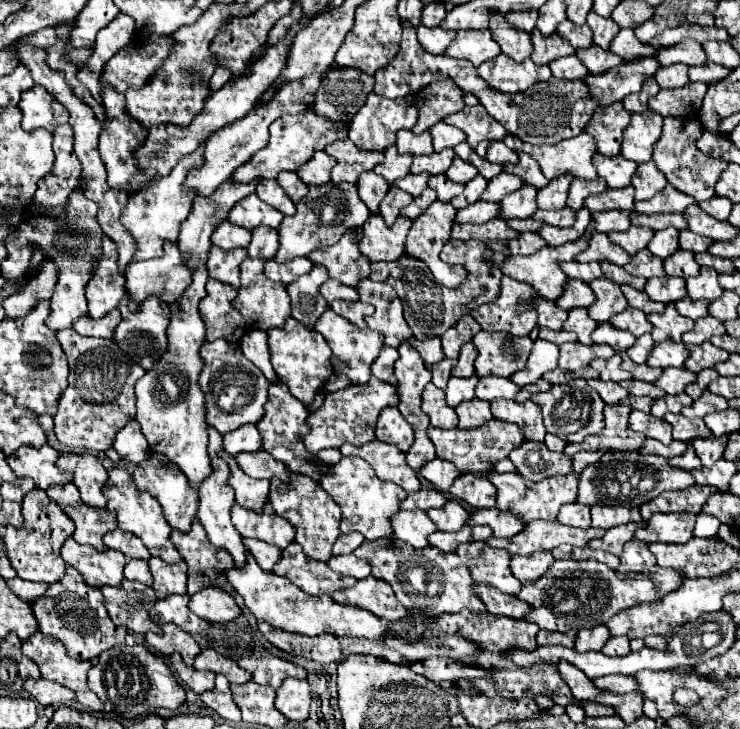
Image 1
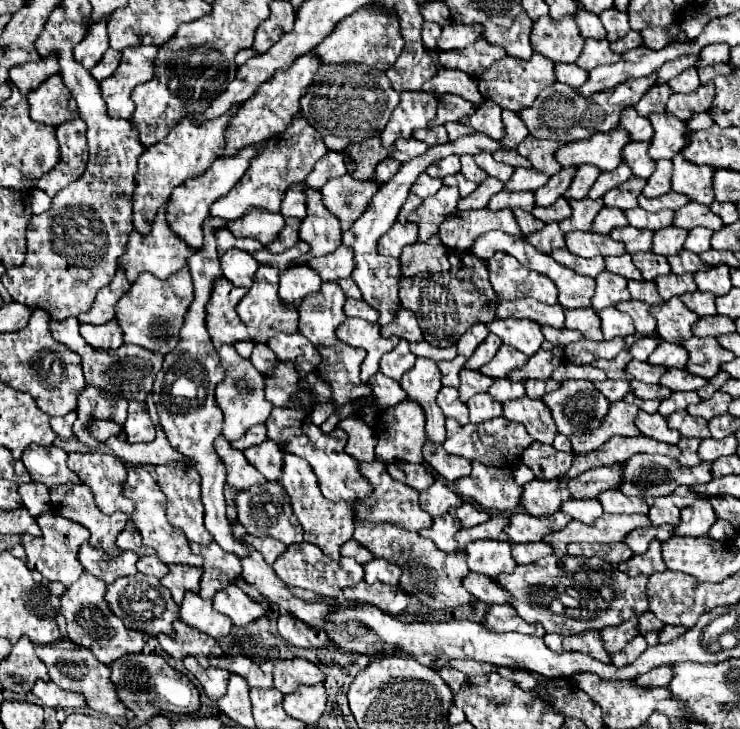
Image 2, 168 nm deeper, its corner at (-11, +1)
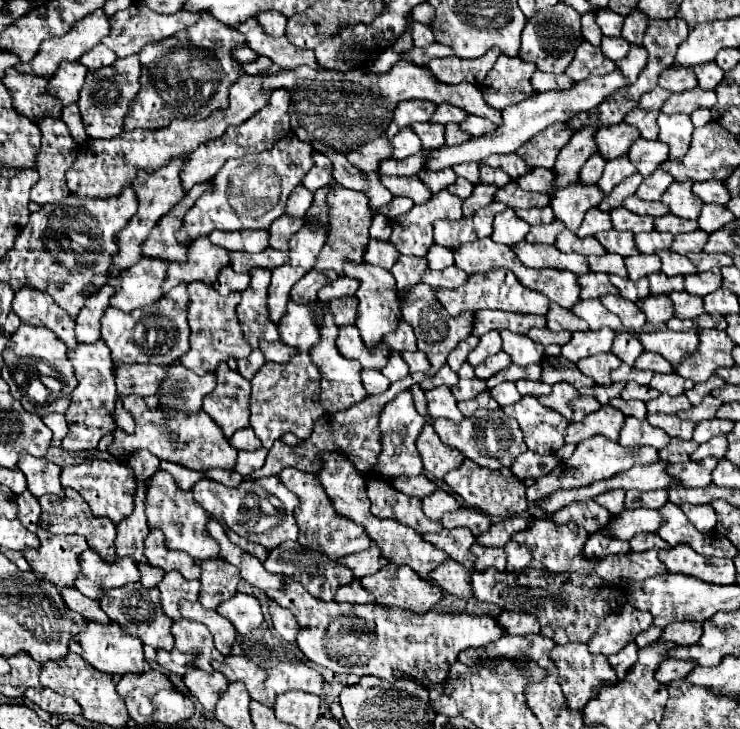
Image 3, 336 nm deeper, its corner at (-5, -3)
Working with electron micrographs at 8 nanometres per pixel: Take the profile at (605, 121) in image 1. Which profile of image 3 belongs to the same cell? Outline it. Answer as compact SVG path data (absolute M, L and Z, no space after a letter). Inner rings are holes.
M635 108L633 112L629 112L629 116L625 116L625 122L637 126L643 138L647 138L647 140L655 140L657 134L659 134L657 116L659 116L659 112L649 112L649 110Z

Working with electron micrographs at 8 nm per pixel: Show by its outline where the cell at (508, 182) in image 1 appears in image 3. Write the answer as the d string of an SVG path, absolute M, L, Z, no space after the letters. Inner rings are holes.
M533 168L525 176L521 176L521 180L517 180L517 184L521 188L529 190L529 192L545 192L545 194L551 194L553 192L553 184L555 184L555 170Z

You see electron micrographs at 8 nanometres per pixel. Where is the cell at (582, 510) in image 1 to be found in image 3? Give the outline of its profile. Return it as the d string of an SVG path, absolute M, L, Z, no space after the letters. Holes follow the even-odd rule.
M587 500L587 502L573 502L561 510L557 510L553 514L553 522L555 524L569 524L575 522L579 526L583 526L589 534L605 528L611 520L611 512L601 508L595 500Z

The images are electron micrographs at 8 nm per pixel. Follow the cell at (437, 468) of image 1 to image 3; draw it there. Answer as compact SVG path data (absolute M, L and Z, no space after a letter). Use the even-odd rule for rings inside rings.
M429 420L425 422L421 436L417 438L417 450L423 458L425 472L431 474L433 478L443 478L447 472L451 472L453 468L459 468L463 462L463 454L443 444Z

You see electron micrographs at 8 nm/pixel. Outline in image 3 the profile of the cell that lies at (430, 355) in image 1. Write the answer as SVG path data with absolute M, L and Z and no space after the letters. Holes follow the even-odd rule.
M401 352L401 358L407 362L409 372L427 372L429 370L429 360L425 360L423 352Z

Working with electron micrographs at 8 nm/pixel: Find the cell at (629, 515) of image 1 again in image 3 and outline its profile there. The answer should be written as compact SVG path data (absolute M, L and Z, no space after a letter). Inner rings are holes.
M611 490L611 492L599 494L595 498L595 502L601 504L603 508L607 508L613 516L617 516L617 514L623 512L623 500L625 500L625 492L623 490Z

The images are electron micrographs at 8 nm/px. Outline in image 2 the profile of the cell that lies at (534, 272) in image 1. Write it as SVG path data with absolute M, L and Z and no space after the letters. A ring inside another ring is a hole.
M495 252L487 260L489 280L501 300L517 300L521 296L531 296L543 304L557 304L557 288L553 280L539 272L523 268L513 256Z

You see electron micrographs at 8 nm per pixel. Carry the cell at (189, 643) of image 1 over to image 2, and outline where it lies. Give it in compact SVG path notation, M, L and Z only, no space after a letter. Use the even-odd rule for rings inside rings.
M175 620L173 622L173 628L175 628L175 636L165 636L165 634L159 634L157 640L161 644L161 648L165 652L169 652L173 658L185 658L185 656L209 656L213 652L213 646L215 646L215 640L209 638L207 634L199 632L197 628L191 628L187 624L183 624L181 620Z

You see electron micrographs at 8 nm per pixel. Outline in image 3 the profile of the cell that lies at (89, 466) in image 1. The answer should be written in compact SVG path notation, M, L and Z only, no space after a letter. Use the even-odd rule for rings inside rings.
M87 460L77 466L65 466L61 472L61 484L77 490L91 508L95 518L109 518L113 524L119 524L133 512L133 498L137 492L137 478L133 470L123 462L109 460Z

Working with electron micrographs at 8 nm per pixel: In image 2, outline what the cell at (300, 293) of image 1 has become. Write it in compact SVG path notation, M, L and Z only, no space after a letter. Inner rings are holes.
M323 282L321 288L317 292L307 294L301 304L299 304L299 332L303 336L307 336L311 340L311 344L315 344L323 356L323 364L319 366L319 376L323 380L327 380L333 388L333 398L339 406L349 404L361 396L369 394L369 384L363 384L359 380L359 366L365 358L365 352L359 348L351 348L345 346L337 336L335 336L335 328L347 318L343 314L343 302L345 302L345 294L339 288L337 282Z

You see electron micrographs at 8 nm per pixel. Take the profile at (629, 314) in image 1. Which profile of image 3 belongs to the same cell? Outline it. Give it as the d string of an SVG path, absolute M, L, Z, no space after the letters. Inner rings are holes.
M609 294L607 296L607 300L605 300L605 296L601 298L601 302L603 302L603 306L607 308L607 310L611 310L613 314L617 314L619 318L621 318L621 322L623 322L623 326L625 326L625 330L629 330L629 332L641 332L641 328L645 326L645 314L633 304L633 302L629 302L629 300L625 300L623 296L619 296L619 294Z

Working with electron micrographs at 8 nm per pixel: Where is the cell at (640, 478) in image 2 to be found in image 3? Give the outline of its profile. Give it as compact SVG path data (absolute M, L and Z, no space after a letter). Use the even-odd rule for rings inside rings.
M705 458L701 462L687 462L687 464L673 464L669 472L677 476L681 486L685 488L703 488L711 484L711 472L717 466L717 458Z

